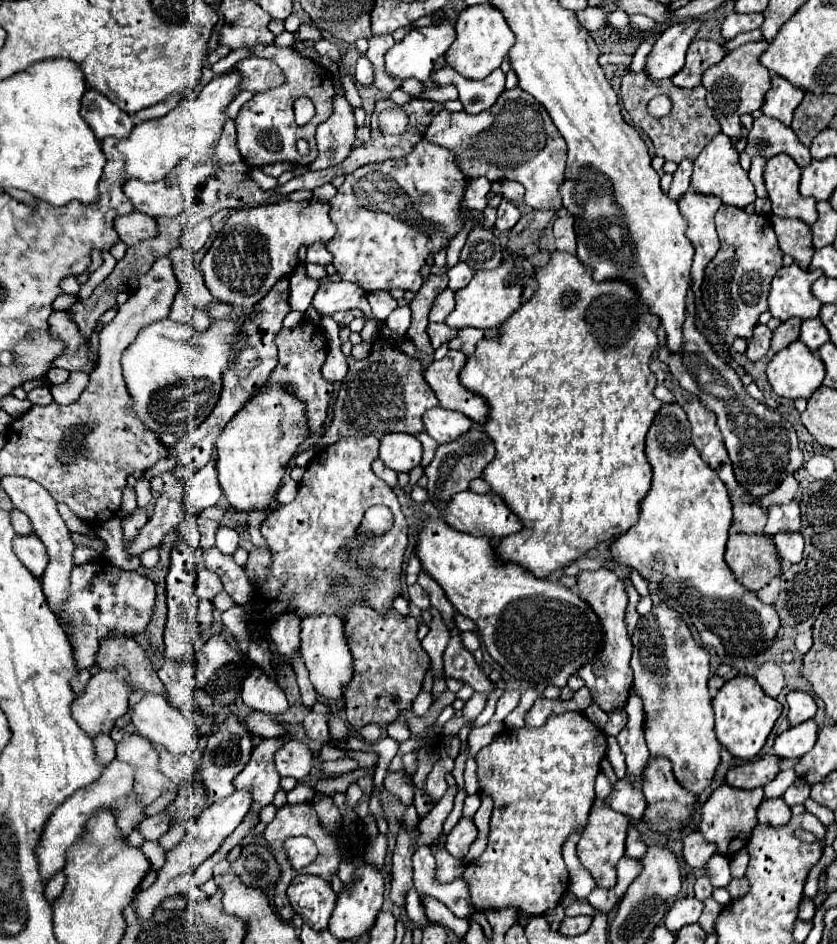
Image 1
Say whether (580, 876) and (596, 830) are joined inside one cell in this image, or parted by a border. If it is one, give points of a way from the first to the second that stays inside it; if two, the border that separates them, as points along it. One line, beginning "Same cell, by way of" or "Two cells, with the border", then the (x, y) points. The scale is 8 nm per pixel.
Two cells, with the border (584, 828), (583, 834), (576, 846), (577, 857), (581, 860), (583, 867), (591, 873), (597, 885)

